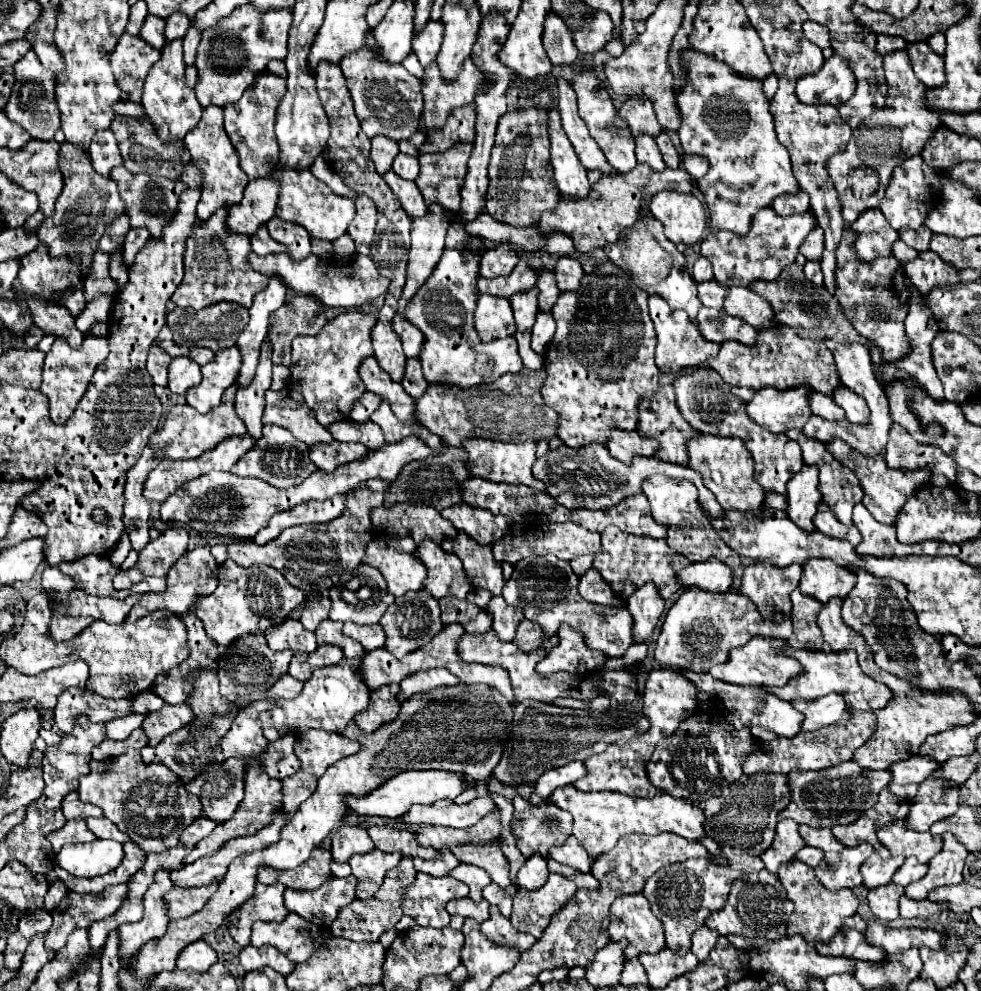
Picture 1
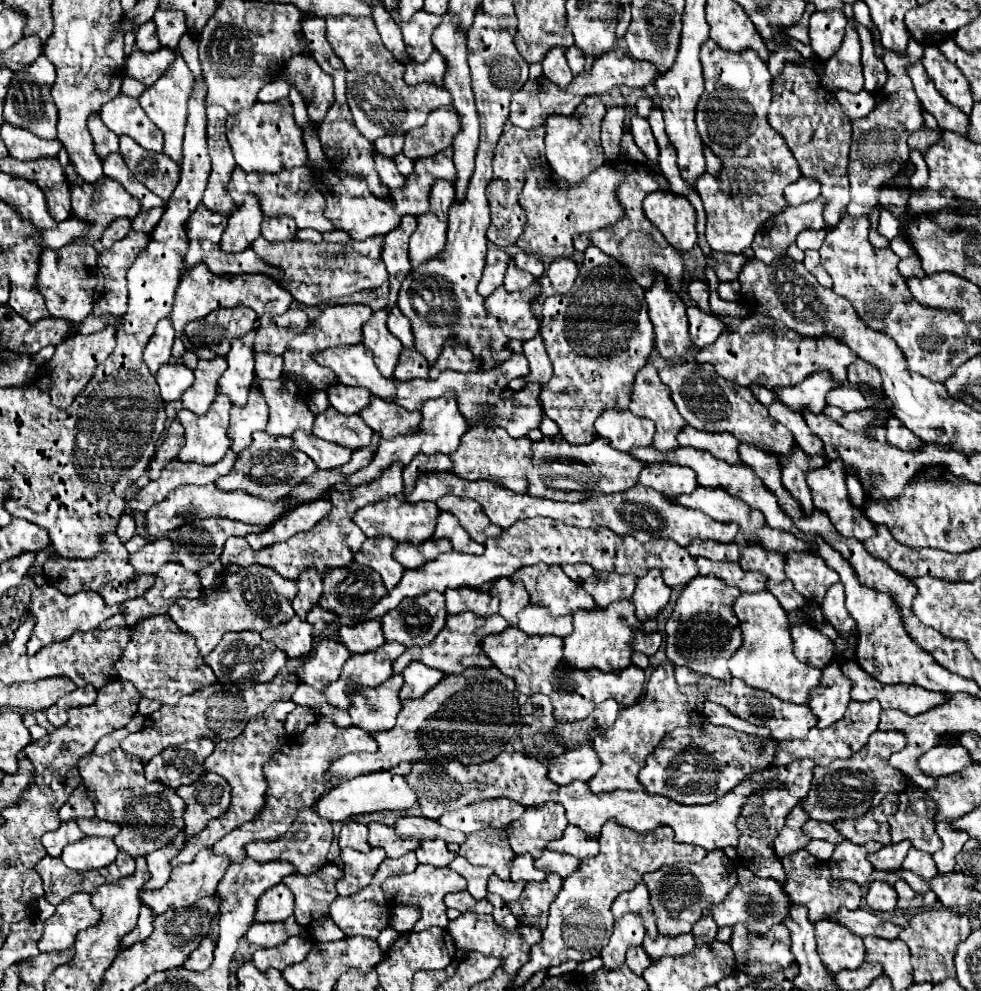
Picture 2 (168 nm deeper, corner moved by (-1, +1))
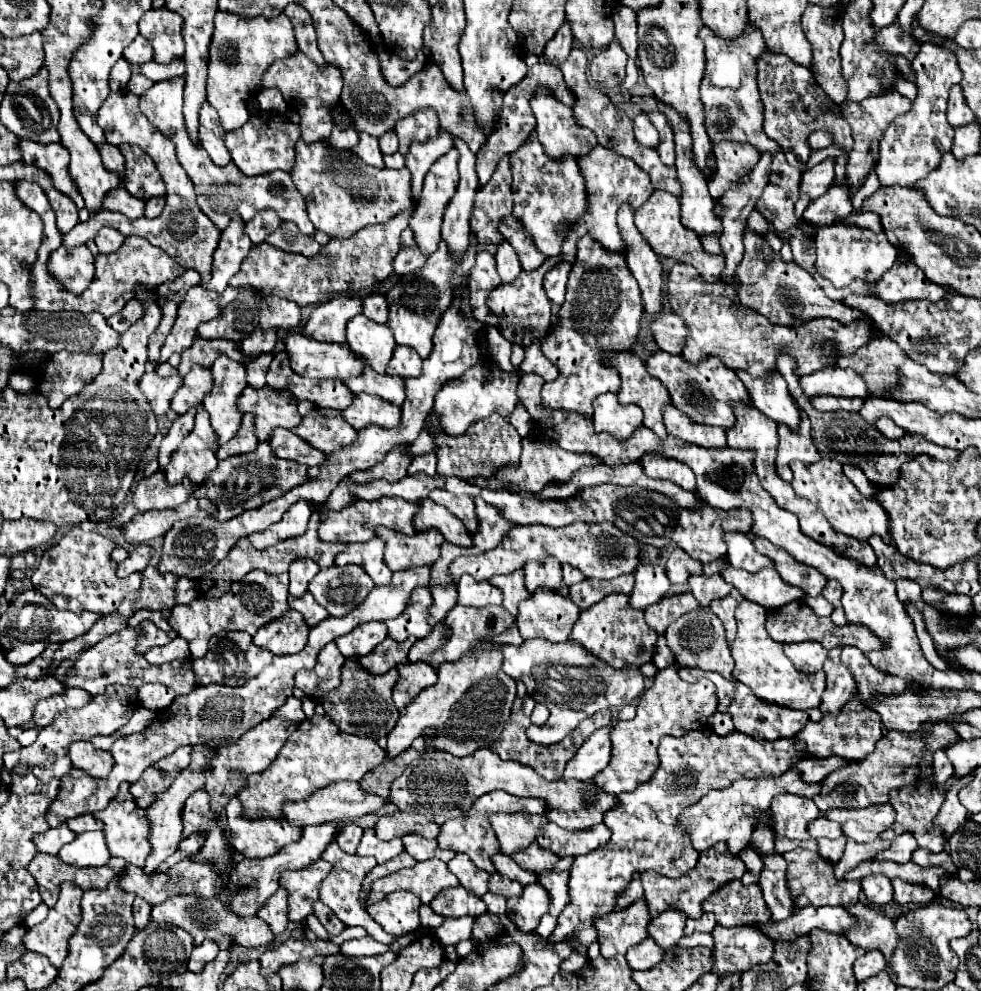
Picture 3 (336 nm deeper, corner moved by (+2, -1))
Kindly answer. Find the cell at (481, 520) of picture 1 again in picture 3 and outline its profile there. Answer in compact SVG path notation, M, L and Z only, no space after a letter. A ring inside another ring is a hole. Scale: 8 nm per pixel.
M435 489L429 493L429 499L435 501L437 505L443 505L445 509L449 509L457 519L461 519L465 523L465 527L469 531L473 531L473 527L477 527L477 517L475 517L475 507L473 507L471 497L457 497L445 489Z

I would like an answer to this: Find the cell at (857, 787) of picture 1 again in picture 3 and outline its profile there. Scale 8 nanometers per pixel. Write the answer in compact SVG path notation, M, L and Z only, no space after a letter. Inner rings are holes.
M945 721L935 723L923 735L917 735L917 733L905 735L905 733L889 731L885 737L881 737L877 741L875 751L869 753L863 761L857 761L857 763L851 763L849 767L837 769L837 771L833 771L833 775L823 779L821 781L823 791L819 795L815 795L813 801L821 813L825 813L827 809L833 809L833 807L855 809L855 807L869 807L869 805L877 805L877 803L887 803L887 795L891 789L897 789L897 787L909 783L909 771L915 771L919 767L919 763L923 761L923 751L935 753L937 747L945 751L951 745L955 745L957 741L959 741L959 735Z

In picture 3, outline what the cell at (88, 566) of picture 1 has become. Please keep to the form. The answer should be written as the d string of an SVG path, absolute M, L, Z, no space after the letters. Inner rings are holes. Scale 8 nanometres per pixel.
M73 527L65 537L59 539L57 545L45 549L31 577L33 587L39 589L47 599L51 599L61 611L73 611L77 615L83 611L109 615L127 595L125 579L119 579L115 575L117 565L111 561L113 547L115 545L99 533Z

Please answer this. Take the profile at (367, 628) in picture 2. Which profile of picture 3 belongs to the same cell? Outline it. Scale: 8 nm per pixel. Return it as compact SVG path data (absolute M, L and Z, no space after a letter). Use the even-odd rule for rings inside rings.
M361 623L361 627L355 627L349 635L335 639L335 643L345 657L353 657L353 655L361 657L373 651L385 637L387 637L385 623Z

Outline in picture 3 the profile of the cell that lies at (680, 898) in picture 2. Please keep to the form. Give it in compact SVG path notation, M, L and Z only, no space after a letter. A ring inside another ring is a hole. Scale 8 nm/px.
M717 843L715 847L701 851L699 861L693 867L693 871L689 871L681 879L669 879L669 877L663 877L655 871L643 871L641 881L643 881L643 889L645 889L645 899L649 903L649 911L653 917L657 917L659 913L663 913L667 909L679 909L679 911L687 913L691 919L699 919L701 917L701 903L713 891L717 891L717 887L723 887L729 879L741 879L745 871L747 871L747 867L741 861L741 857L737 853L731 853L725 843Z

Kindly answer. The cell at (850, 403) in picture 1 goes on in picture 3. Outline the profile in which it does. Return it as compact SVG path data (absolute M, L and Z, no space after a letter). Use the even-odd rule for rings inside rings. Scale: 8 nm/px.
M817 395L817 397L811 399L811 405L817 411L839 411L839 409L845 409L843 401L845 399L837 399L837 397L831 397L831 395Z

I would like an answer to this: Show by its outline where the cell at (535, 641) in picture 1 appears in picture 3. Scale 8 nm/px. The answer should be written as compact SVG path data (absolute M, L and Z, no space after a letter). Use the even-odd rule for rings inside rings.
M539 587L519 607L517 627L523 639L549 639L553 643L567 641L579 617L579 607L549 587Z

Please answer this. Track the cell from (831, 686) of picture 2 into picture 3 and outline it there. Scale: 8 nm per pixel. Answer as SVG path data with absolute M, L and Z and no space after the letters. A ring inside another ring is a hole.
M835 647L829 651L827 661L823 665L823 671L827 675L827 689L823 693L821 711L823 713L837 713L857 693L857 683L853 673L841 663L841 647Z

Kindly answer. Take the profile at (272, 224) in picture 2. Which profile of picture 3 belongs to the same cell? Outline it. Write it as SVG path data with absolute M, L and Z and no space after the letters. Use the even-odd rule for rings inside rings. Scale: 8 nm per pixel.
M263 209L263 211L257 211L255 217L245 225L245 235L255 243L263 243L263 239L273 233L277 227L281 225L281 219L279 215L273 211L273 209Z

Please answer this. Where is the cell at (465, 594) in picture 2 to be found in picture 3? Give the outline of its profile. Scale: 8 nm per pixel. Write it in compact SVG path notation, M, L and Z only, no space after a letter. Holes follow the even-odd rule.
M461 575L457 591L459 591L459 605L469 607L501 605L501 591L497 591L497 587L493 587L489 581L475 581L471 575Z

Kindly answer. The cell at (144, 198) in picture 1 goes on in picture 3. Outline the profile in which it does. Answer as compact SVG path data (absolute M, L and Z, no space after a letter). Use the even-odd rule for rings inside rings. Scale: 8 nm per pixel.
M101 143L101 145L97 145L97 149L99 149L99 153L101 153L101 159L103 159L105 169L109 169L109 171L115 169L115 171L121 175L121 167L125 165L125 159L123 159L119 147L109 145L109 143Z

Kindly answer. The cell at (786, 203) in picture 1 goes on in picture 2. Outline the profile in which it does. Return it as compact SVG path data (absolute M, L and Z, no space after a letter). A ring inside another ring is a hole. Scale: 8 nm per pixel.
M800 177L792 185L788 185L784 191L788 205L802 205L802 203L814 201L818 195L820 195L820 183L808 177Z

